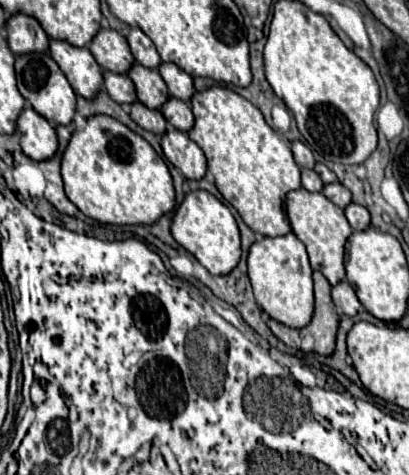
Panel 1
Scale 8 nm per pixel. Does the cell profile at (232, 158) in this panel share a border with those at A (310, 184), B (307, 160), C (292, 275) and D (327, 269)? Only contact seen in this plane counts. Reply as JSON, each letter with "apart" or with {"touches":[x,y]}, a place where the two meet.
{"A":{"touches":[300,177]},"B":{"touches":[293,156]},"C":{"touches":[274,236]},"D":{"touches":[285,207]}}

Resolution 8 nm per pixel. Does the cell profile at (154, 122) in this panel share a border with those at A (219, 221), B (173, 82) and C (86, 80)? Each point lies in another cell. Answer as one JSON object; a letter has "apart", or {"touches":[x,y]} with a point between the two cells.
{"A":"apart","B":"apart","C":"apart"}

